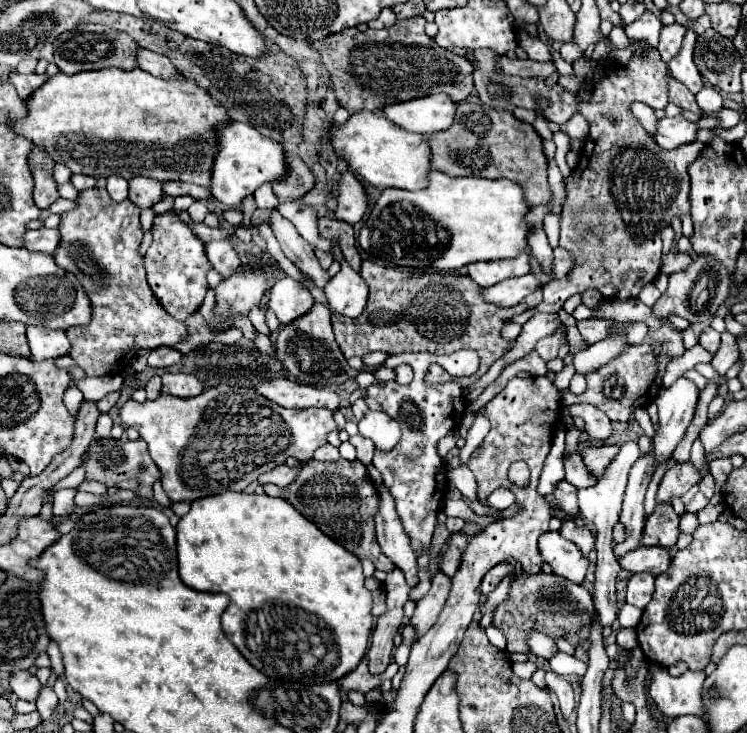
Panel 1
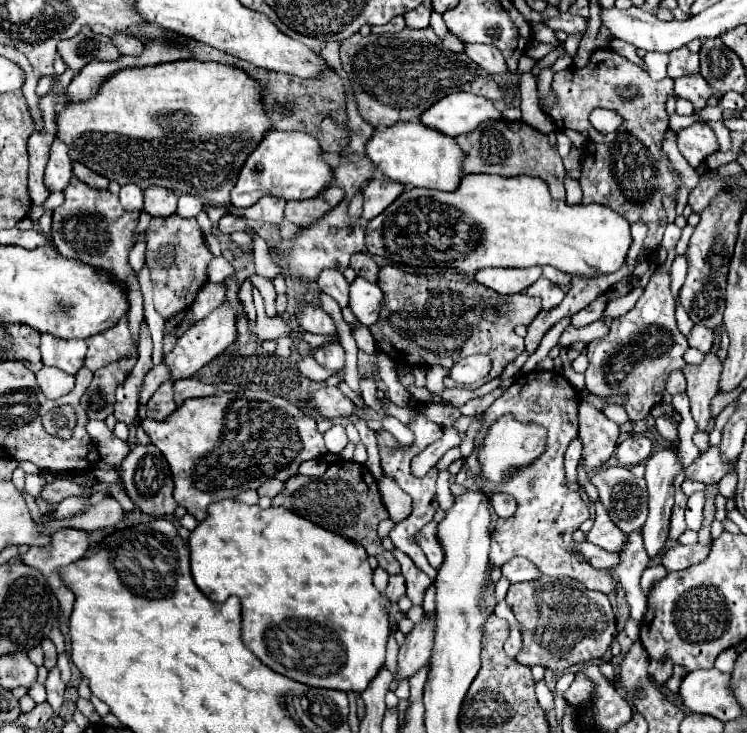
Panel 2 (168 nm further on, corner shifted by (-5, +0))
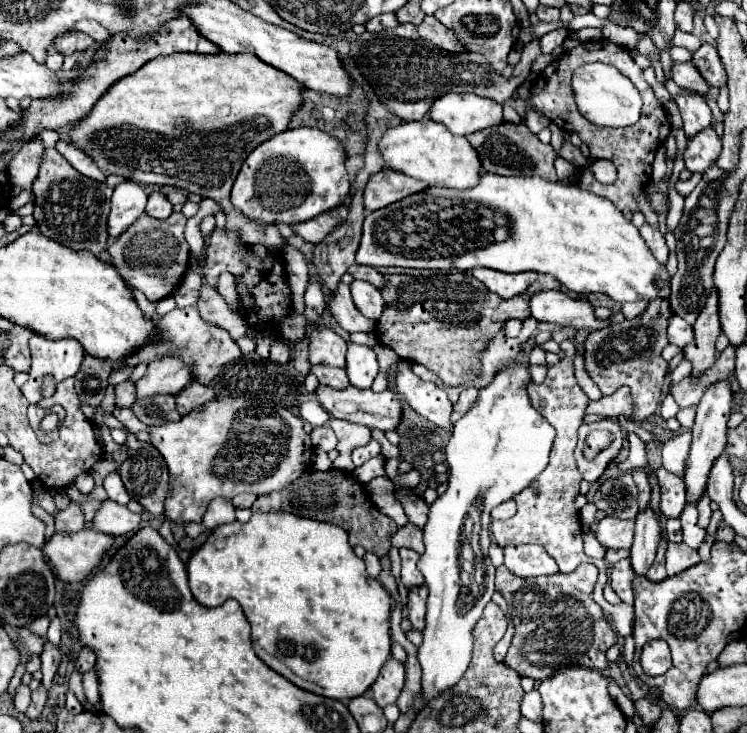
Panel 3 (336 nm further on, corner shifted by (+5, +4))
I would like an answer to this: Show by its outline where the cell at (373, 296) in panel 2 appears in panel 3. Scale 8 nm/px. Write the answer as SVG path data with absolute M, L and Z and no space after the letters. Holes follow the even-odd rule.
M354 281L350 285L350 289L352 289L354 305L360 309L360 313L370 319L380 319L380 315L384 311L384 299L382 299L380 289L376 289L374 285L368 285L364 281Z

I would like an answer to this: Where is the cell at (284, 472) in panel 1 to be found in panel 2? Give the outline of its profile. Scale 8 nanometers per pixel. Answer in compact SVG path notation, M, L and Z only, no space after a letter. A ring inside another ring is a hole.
M268 479L264 485L260 485L260 487L258 487L258 493L260 493L260 495L274 497L274 495L278 495L282 489L284 489L284 481L274 481L274 479Z

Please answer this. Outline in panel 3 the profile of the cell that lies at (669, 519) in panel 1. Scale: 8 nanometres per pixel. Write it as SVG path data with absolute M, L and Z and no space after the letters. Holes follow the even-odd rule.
M660 467L656 471L656 475L660 481L660 489L662 489L660 511L666 517L678 517L686 505L686 489L684 489L682 477L666 471L664 467Z

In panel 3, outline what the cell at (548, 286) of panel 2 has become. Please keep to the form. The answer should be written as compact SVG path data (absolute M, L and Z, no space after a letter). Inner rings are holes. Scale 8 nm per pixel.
M540 291L530 299L532 317L536 321L556 323L562 327L572 327L578 331L600 331L610 325L610 321L598 321L590 301L572 299L564 291Z

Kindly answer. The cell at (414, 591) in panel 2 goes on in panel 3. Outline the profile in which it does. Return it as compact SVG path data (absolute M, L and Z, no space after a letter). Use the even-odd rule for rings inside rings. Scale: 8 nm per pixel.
M416 587L408 591L408 619L412 621L412 627L416 631L424 631L424 617L426 617L426 597L428 589L426 587Z

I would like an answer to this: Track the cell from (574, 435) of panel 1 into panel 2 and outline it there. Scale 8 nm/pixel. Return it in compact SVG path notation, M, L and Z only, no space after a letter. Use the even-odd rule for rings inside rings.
M594 501L594 525L586 533L586 541L606 549L606 551L620 551L628 539L626 533L622 533L612 519L608 517L604 505L600 501Z

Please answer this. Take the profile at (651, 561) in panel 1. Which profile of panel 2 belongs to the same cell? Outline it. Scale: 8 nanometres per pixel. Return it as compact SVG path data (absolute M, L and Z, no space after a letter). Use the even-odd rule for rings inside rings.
M672 545L670 549L666 549L662 555L660 555L660 563L662 567L670 573L670 571L682 571L694 563L700 563L706 559L710 547L708 545L692 545L692 547L686 547L686 545Z

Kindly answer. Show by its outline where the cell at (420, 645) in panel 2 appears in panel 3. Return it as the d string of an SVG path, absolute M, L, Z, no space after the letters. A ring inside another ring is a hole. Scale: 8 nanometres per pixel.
M388 659L388 663L382 667L378 679L372 685L372 697L378 707L386 707L396 703L400 691L404 687L404 665L396 659Z

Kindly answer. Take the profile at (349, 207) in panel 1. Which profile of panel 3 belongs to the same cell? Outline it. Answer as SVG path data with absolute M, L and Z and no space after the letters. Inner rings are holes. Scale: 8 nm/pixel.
M386 169L368 181L364 191L364 205L366 211L376 211L424 189L428 189L428 183L416 181L394 169Z

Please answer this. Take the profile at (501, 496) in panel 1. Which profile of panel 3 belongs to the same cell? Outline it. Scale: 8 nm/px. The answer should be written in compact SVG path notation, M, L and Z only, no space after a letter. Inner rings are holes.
M504 501L498 507L492 509L492 519L510 519L516 513L516 503L514 501Z

